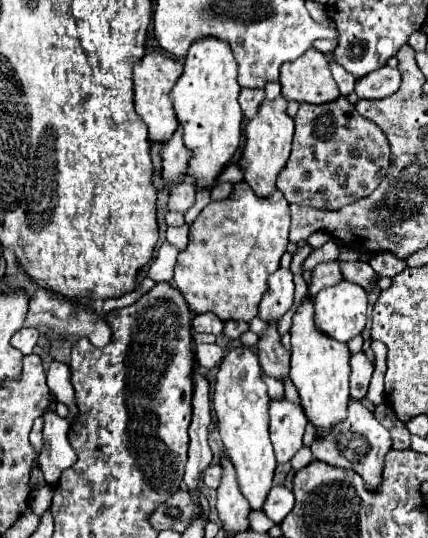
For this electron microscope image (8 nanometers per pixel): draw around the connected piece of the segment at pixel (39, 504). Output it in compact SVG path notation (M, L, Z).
M48 484L37 490L30 499L30 506L33 513L41 516L52 504L53 494Z

